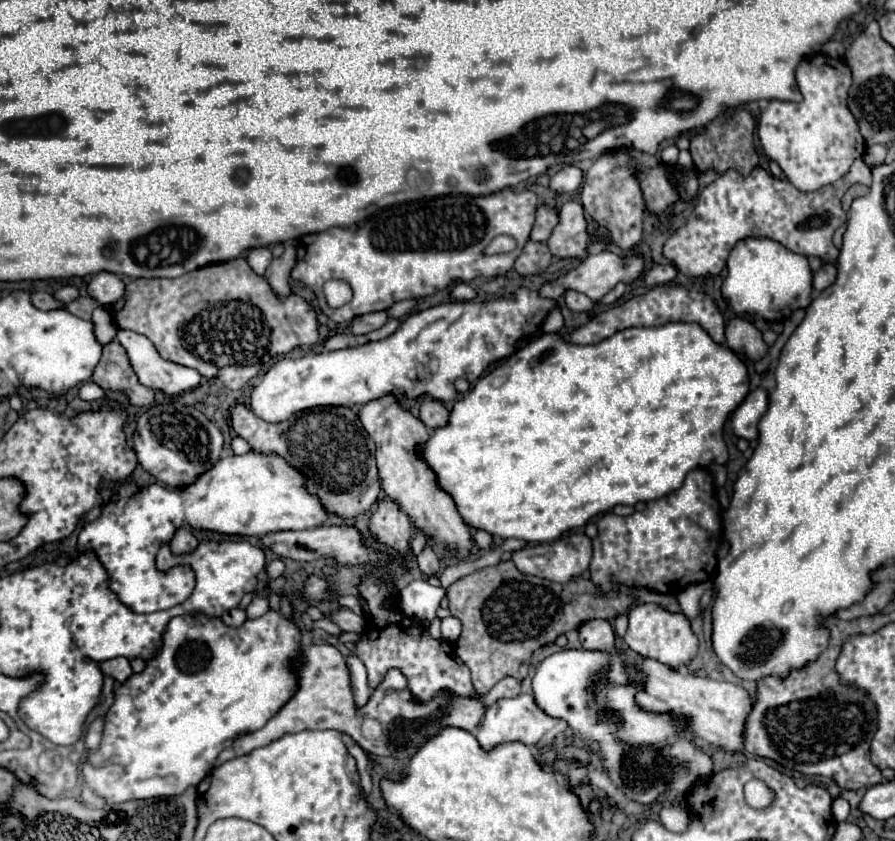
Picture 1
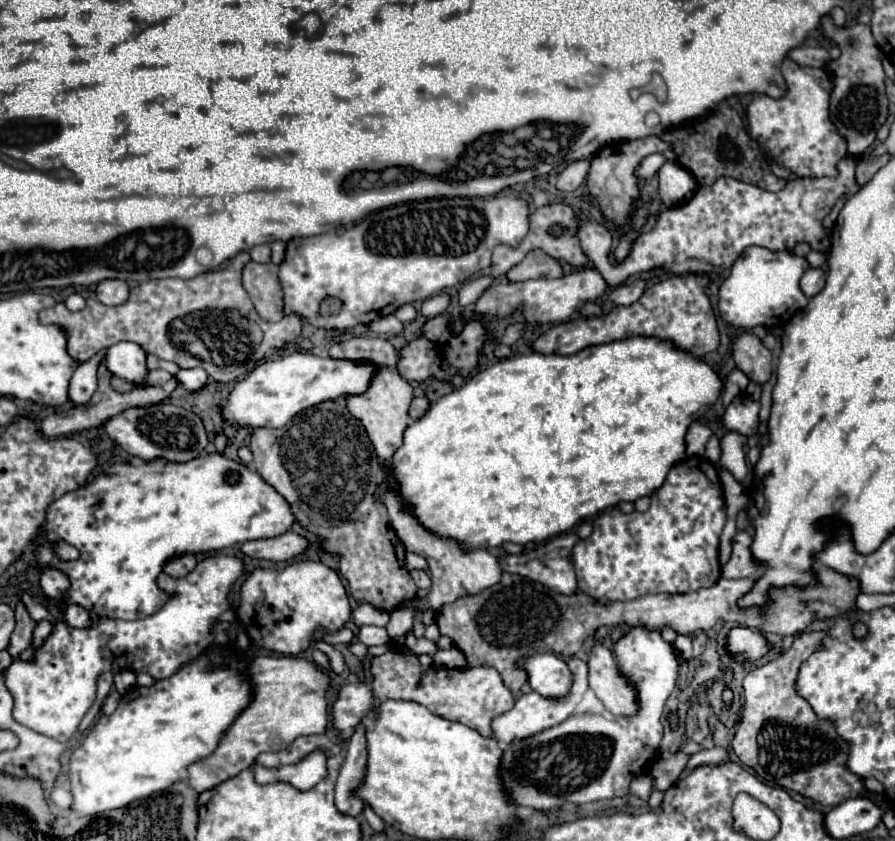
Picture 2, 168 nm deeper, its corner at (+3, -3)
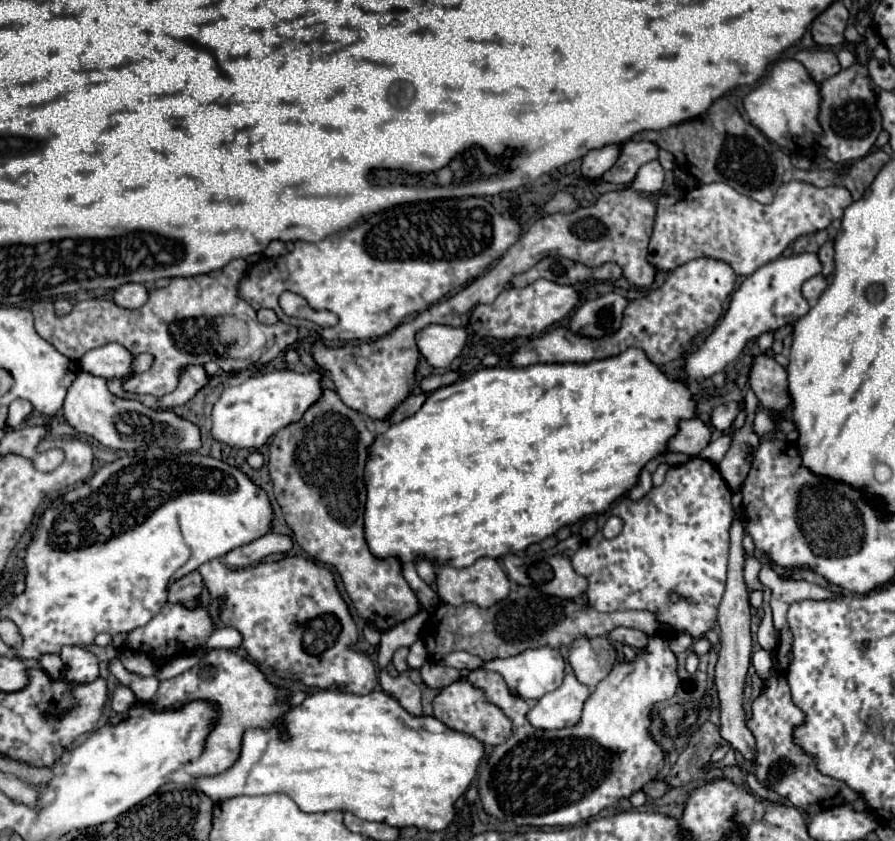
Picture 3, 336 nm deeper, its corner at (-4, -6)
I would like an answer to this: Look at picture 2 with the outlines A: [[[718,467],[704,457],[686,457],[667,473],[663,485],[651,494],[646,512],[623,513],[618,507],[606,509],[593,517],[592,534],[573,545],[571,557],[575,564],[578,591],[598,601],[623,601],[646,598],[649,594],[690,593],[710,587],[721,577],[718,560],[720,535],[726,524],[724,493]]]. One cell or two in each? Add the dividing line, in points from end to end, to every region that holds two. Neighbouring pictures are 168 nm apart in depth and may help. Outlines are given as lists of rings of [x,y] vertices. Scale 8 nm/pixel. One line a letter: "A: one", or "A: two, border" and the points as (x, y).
A: one

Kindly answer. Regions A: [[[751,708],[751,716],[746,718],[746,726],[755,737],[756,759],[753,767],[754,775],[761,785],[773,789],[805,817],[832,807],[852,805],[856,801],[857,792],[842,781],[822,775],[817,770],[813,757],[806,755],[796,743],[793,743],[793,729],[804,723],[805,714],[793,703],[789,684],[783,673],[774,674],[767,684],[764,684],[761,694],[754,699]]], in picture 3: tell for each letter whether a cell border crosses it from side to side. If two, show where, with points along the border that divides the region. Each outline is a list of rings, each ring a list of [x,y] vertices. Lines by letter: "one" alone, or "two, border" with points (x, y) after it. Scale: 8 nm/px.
A: one

